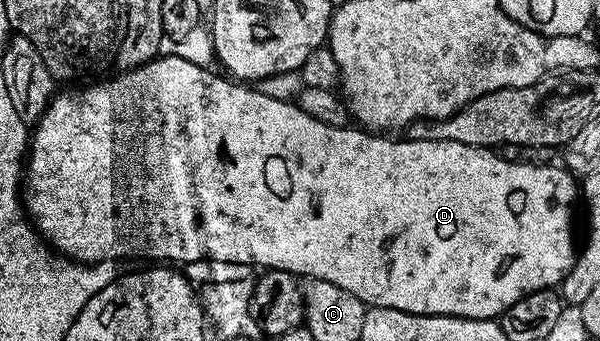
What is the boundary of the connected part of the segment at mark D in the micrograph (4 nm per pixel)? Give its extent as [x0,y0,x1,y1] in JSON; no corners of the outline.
[23,54,579,320]

